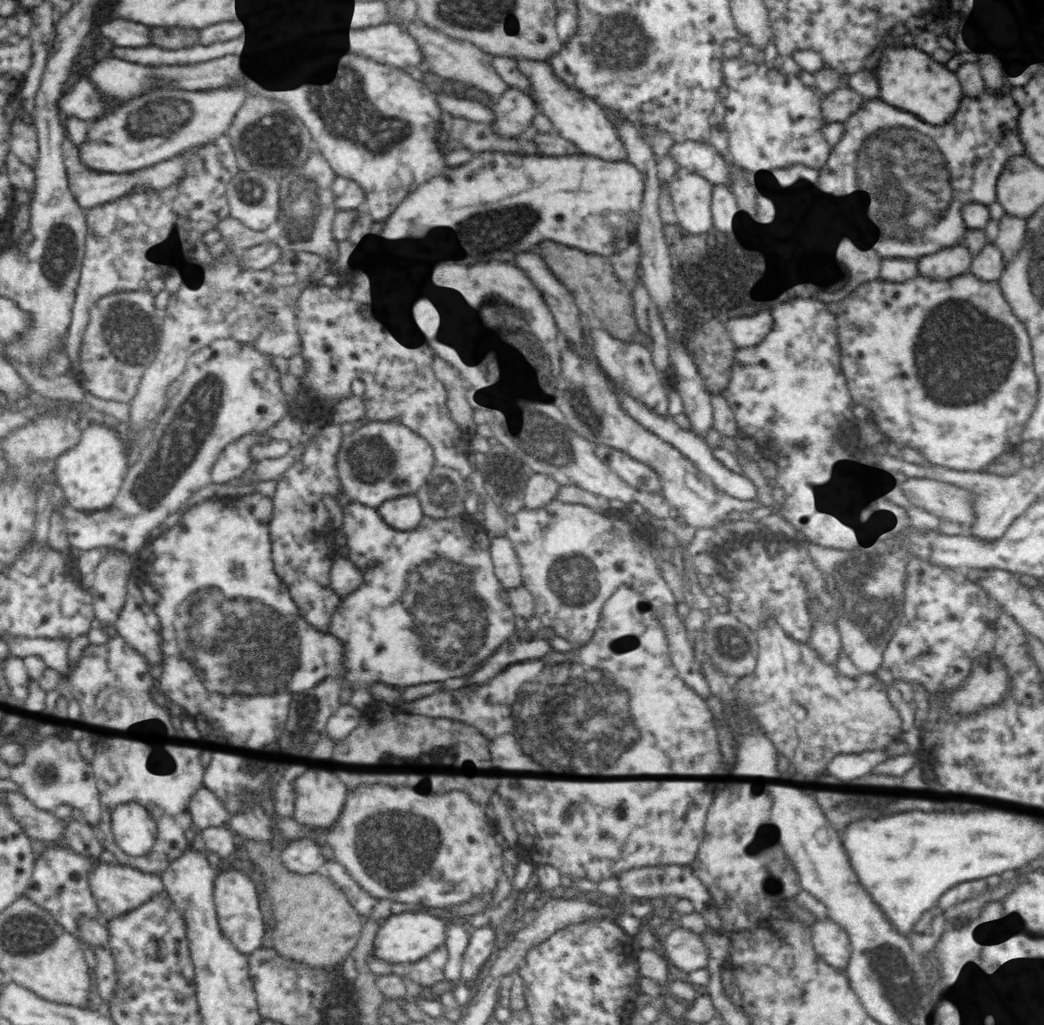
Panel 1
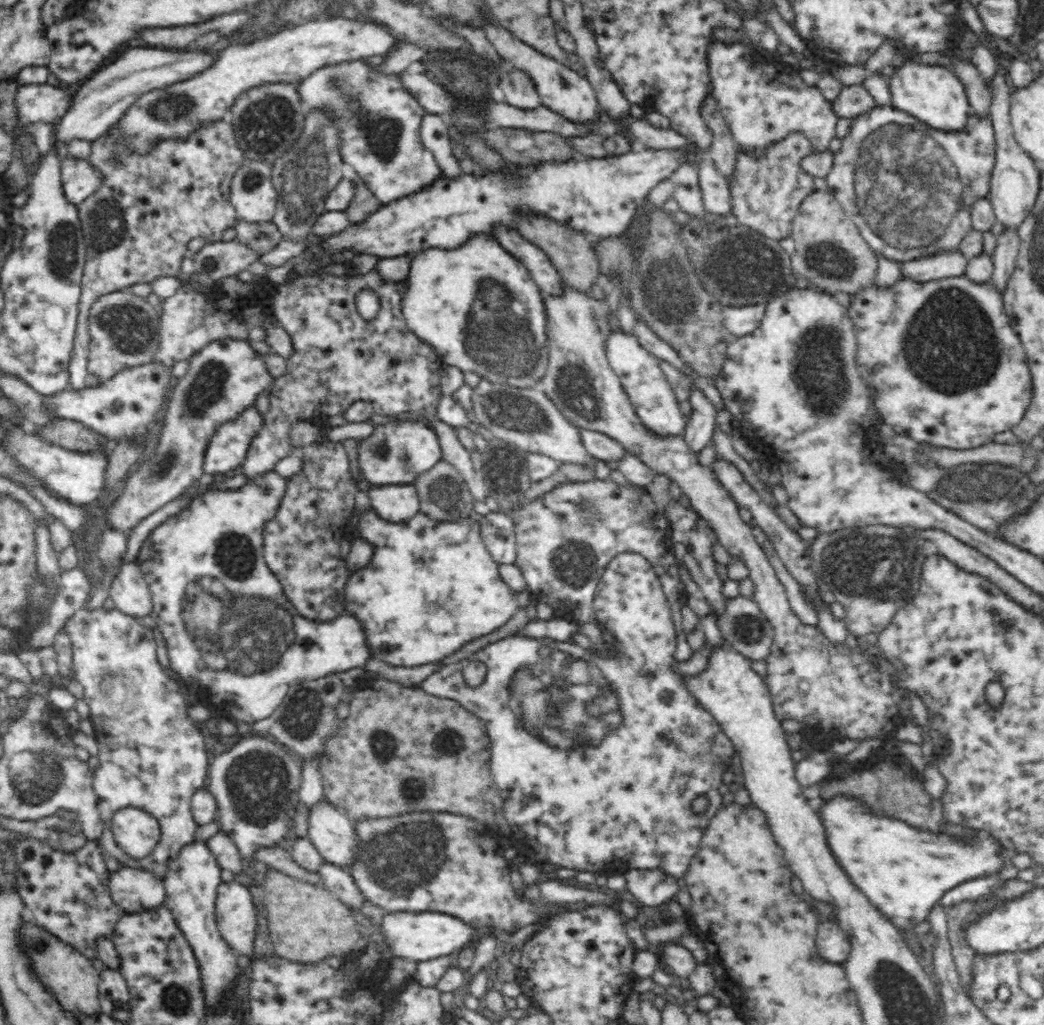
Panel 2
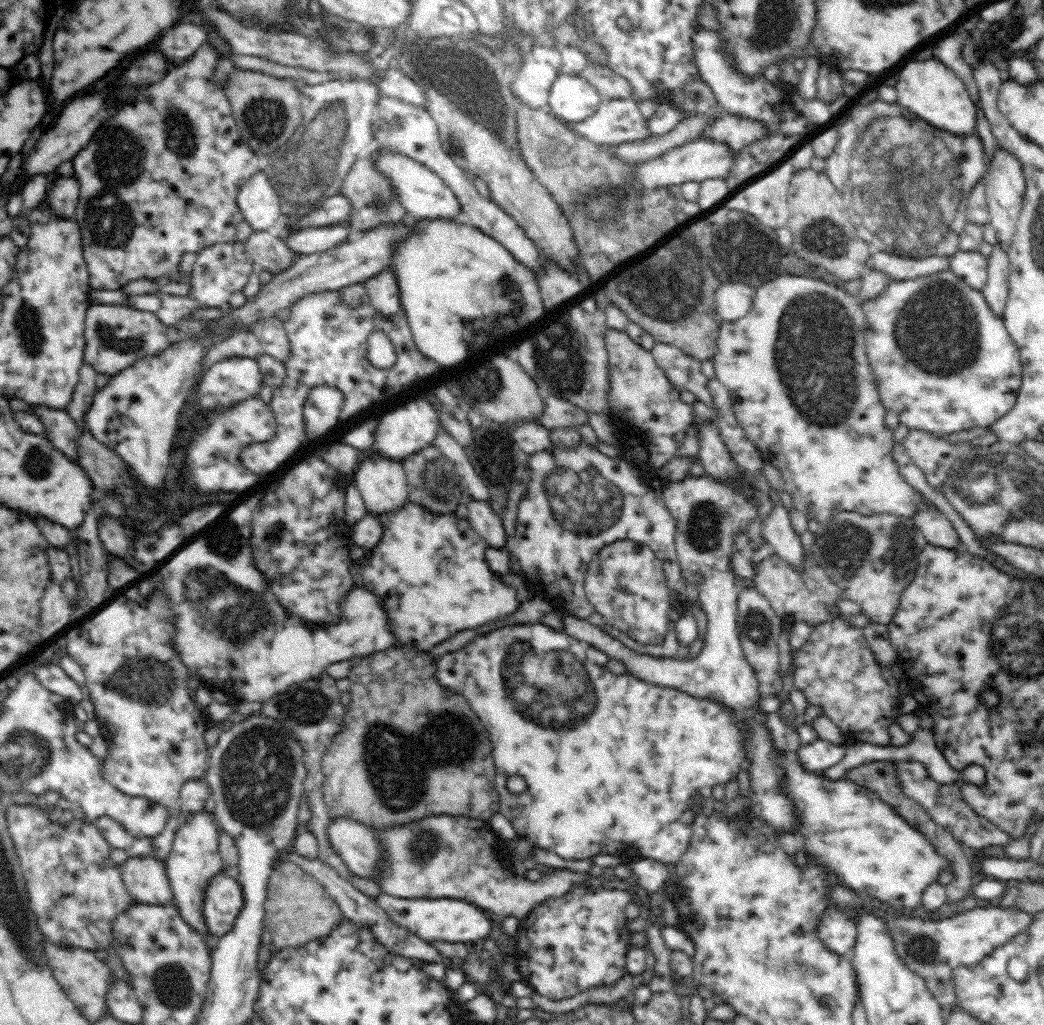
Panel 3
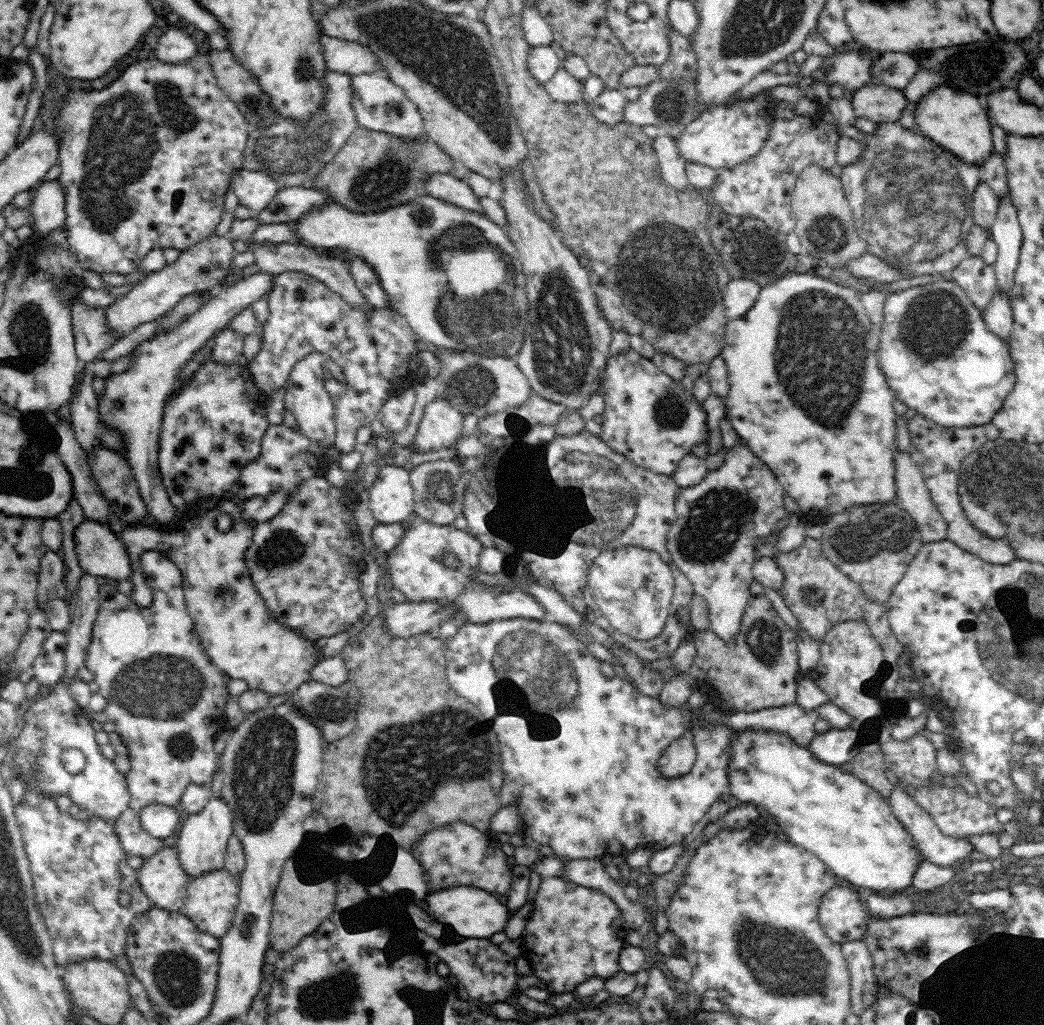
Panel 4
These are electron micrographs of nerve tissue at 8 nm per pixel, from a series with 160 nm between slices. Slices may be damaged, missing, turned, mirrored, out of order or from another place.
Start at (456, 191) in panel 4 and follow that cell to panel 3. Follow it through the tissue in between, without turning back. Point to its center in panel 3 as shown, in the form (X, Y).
(421, 190)

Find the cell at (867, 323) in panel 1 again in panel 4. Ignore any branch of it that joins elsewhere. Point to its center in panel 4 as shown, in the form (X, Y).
(939, 357)

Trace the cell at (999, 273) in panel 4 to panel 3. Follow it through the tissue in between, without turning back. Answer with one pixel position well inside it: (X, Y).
(1005, 186)

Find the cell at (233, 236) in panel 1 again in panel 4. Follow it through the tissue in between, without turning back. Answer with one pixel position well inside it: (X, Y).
(273, 258)

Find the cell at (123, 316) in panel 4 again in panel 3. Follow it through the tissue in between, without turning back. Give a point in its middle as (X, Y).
(221, 270)

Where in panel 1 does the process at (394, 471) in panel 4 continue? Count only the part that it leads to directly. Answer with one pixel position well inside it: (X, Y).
(402, 513)

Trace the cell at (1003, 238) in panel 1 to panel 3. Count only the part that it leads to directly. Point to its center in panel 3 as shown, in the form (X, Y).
(997, 290)

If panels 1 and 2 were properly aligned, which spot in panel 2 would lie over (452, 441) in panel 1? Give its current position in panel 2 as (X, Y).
(453, 436)

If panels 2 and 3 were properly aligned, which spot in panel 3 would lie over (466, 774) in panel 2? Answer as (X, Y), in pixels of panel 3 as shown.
(464, 771)

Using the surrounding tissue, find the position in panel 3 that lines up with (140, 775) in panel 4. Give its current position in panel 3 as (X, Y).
(134, 766)

